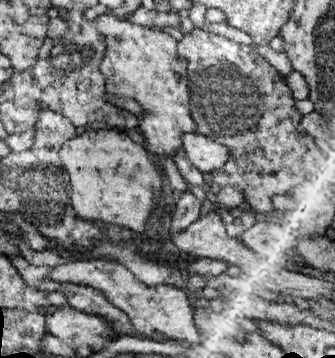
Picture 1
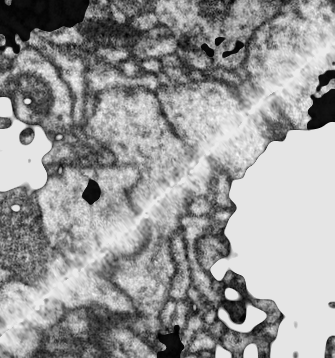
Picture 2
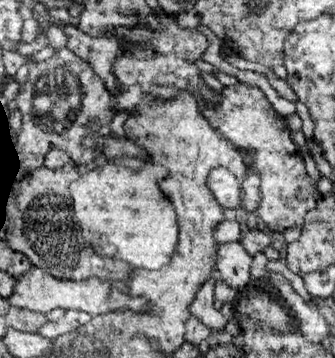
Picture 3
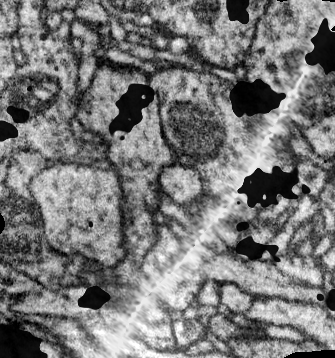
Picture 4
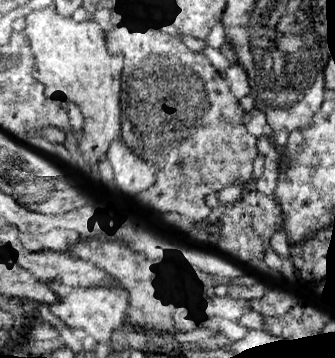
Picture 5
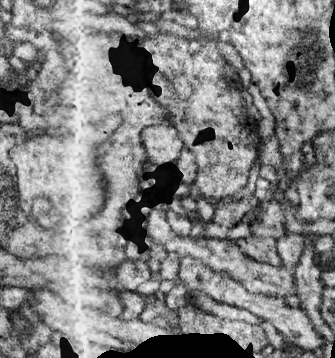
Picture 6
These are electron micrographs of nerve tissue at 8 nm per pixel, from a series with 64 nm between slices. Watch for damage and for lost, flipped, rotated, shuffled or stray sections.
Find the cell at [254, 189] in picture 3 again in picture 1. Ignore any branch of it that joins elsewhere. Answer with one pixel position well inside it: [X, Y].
[228, 195]

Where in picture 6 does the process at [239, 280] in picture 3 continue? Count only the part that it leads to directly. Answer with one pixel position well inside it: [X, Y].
[181, 225]

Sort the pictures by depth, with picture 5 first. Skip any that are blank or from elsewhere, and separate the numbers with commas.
5, 1, 4, 6, 2, 3

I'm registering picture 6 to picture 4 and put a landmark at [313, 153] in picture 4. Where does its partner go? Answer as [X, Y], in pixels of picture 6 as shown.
[282, 137]

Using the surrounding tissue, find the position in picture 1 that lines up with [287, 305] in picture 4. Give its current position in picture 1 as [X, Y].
[310, 283]

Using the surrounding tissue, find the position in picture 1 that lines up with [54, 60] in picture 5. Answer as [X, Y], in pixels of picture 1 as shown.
[118, 54]

